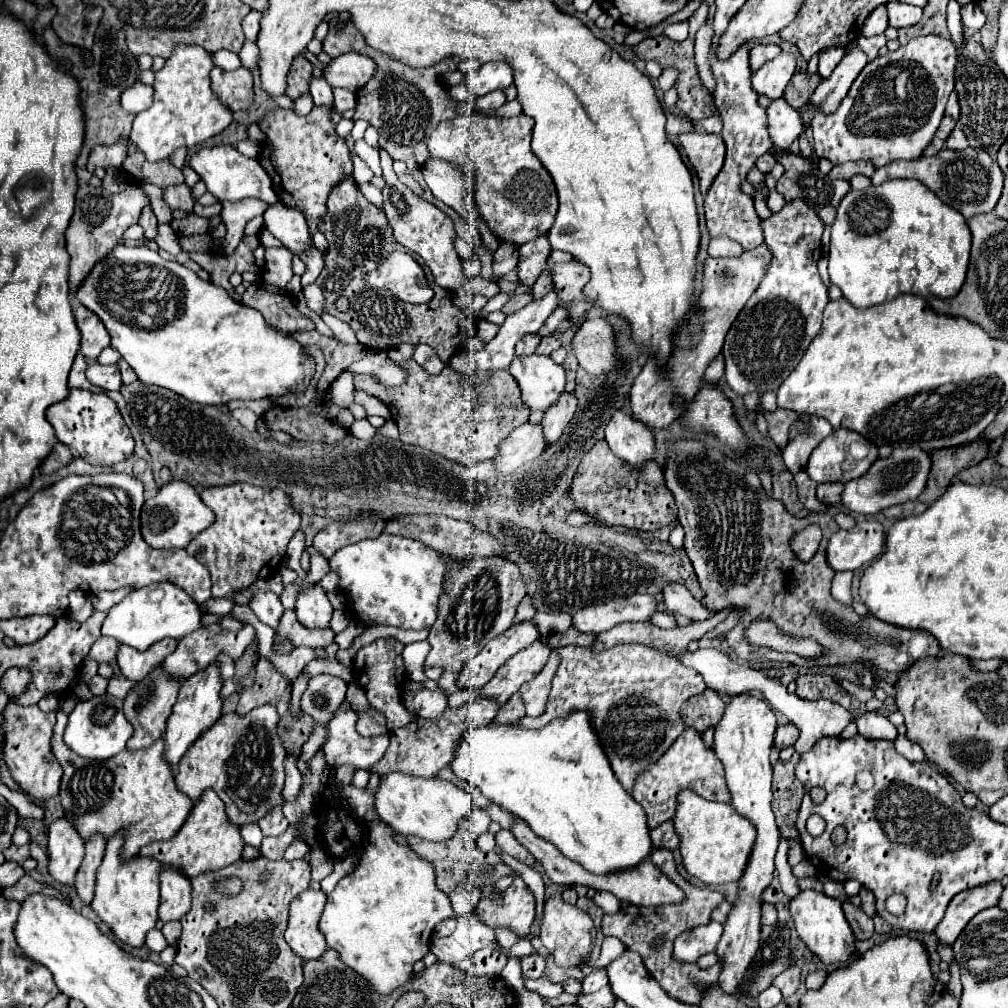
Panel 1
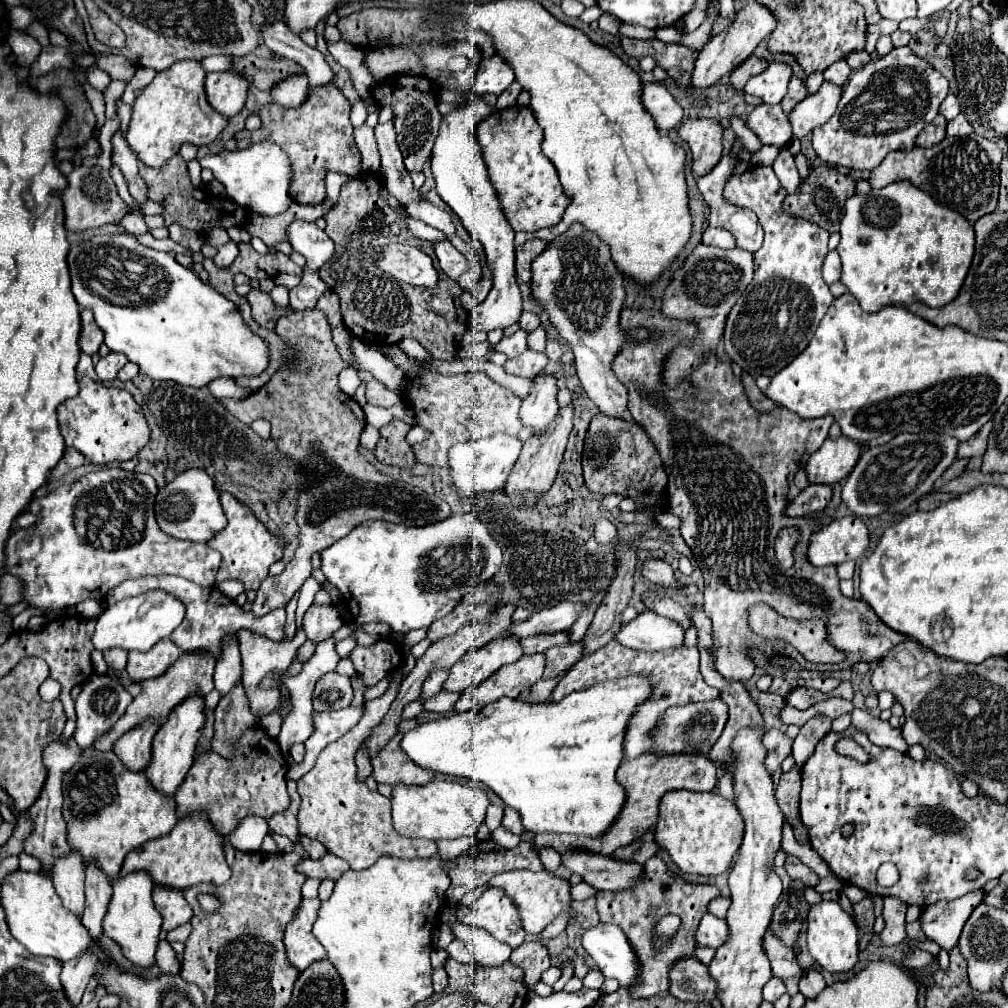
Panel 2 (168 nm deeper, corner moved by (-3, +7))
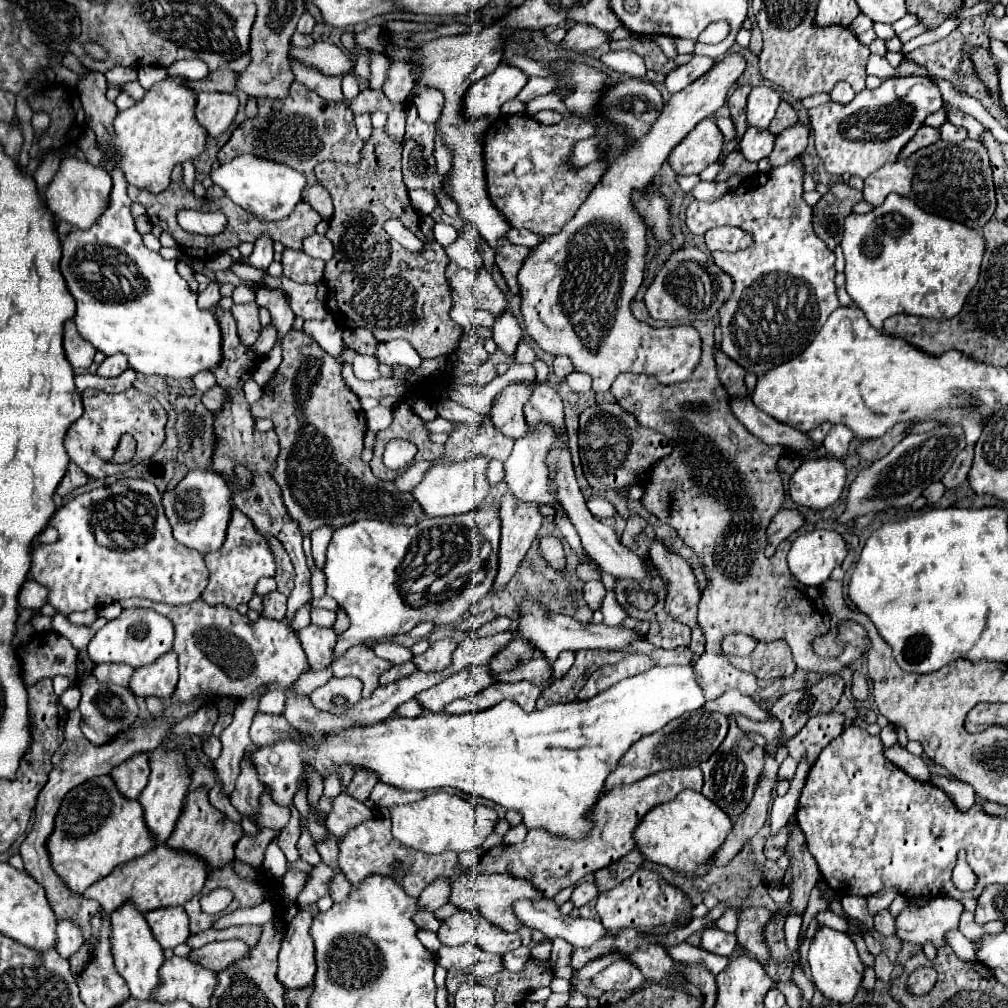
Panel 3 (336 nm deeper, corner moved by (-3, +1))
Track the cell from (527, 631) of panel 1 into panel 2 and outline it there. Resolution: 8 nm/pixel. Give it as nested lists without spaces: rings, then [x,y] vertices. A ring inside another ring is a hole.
[[[511,638],[491,640],[477,650],[469,650],[457,664],[451,666],[443,690],[461,694],[465,688],[479,686],[501,666],[513,664],[521,656],[523,654],[519,654],[519,642],[511,642]]]

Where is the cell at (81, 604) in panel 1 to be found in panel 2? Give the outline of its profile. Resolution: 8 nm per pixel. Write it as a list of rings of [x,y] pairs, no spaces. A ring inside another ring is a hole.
[[[85,600],[79,608],[75,608],[83,618],[95,618],[97,614],[101,614],[103,612],[103,604],[99,602],[99,600]]]

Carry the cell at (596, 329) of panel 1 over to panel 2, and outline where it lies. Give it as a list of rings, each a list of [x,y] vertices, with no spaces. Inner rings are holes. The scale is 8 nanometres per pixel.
[[[625,308],[621,312],[621,326],[629,328],[629,330],[637,328],[637,326],[645,326],[653,332],[653,338],[655,338],[655,340],[653,338],[647,340],[641,346],[623,348],[613,362],[613,368],[615,368],[619,382],[623,386],[627,386],[627,390],[629,390],[627,408],[629,408],[633,420],[649,434],[649,438],[655,442],[655,446],[661,454],[665,472],[669,476],[669,484],[665,490],[665,510],[681,518],[681,536],[687,542],[687,546],[693,550],[693,556],[705,576],[703,608],[713,624],[713,634],[711,634],[713,636],[711,650],[715,656],[713,668],[725,680],[745,682],[755,672],[755,666],[747,656],[749,646],[761,646],[767,652],[767,656],[769,656],[769,646],[771,646],[777,652],[789,654],[799,664],[803,662],[803,658],[797,658],[795,648],[781,648],[779,640],[763,640],[763,638],[755,638],[753,634],[749,634],[747,610],[751,606],[755,606],[757,602],[765,602],[777,614],[781,614],[785,618],[795,618],[795,620],[821,618],[821,620],[825,620],[825,624],[829,628],[831,644],[835,648],[843,650],[847,654],[847,658],[839,664],[809,664],[809,662],[801,664],[807,670],[827,672],[827,670],[851,668],[855,662],[861,662],[861,660],[879,662],[891,650],[891,646],[897,646],[905,636],[889,630],[889,626],[885,626],[877,618],[877,614],[871,610],[871,606],[867,606],[867,602],[855,600],[855,598],[851,598],[851,600],[845,598],[839,592],[839,578],[837,578],[835,566],[815,568],[805,558],[807,540],[811,538],[811,534],[815,530],[829,524],[831,518],[821,518],[819,522],[801,518],[801,522],[799,522],[797,518],[787,518],[783,514],[783,510],[787,506],[787,490],[789,490],[787,474],[797,468],[805,468],[807,458],[811,456],[811,452],[821,448],[821,444],[825,442],[829,428],[835,420],[831,416],[803,420],[797,414],[791,414],[787,408],[773,408],[771,412],[765,412],[765,414],[757,412],[747,402],[743,384],[739,378],[733,376],[729,362],[717,360],[717,356],[713,352],[707,352],[705,360],[687,378],[683,378],[683,382],[677,388],[665,388],[663,360],[669,356],[669,350],[675,348],[675,342],[671,338],[659,340],[659,330],[669,332],[669,328],[679,326],[679,328],[683,328],[683,336],[689,336],[689,340],[693,340],[693,336],[697,334],[697,326],[693,322],[671,320],[663,312],[651,310],[651,308]],[[779,528],[801,530],[799,532],[801,538],[793,552],[795,564],[793,564],[793,568],[787,568],[787,570],[779,568],[779,564],[775,560],[775,550],[773,550],[773,542],[775,542]]]

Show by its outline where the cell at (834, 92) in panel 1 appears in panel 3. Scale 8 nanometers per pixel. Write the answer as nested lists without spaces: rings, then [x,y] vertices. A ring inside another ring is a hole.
[[[795,124],[791,128],[787,128],[787,132],[777,136],[775,148],[771,152],[771,164],[773,166],[783,166],[787,164],[793,156],[803,154],[803,150],[807,148],[807,140],[809,140],[809,128],[805,124]]]

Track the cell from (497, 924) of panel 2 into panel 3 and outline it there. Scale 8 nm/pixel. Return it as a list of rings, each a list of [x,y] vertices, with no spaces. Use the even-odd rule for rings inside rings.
[[[479,912],[453,914],[451,918],[443,920],[437,936],[443,946],[459,946],[469,942],[493,954],[505,954],[521,946],[519,934],[503,932],[497,924],[483,920]]]

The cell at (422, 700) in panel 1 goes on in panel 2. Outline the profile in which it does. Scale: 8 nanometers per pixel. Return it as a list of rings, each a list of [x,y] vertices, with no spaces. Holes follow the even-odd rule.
[[[437,668],[437,670],[433,670],[433,672],[427,676],[427,680],[423,682],[421,700],[431,698],[433,694],[441,692],[441,690],[443,690],[443,682],[447,680],[447,676],[449,676],[449,668]]]

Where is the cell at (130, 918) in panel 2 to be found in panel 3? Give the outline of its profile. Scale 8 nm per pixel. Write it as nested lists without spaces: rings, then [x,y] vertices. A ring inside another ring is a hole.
[[[123,904],[119,912],[111,912],[111,950],[115,958],[117,972],[125,978],[131,996],[149,1000],[151,990],[159,984],[159,968],[165,962],[163,948],[155,944],[155,936],[151,936],[151,928],[147,928],[147,920],[139,908],[131,908],[131,904]]]

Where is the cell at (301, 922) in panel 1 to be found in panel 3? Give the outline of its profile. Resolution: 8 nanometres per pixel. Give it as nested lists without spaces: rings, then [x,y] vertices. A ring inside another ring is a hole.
[[[299,910],[289,922],[285,940],[279,952],[277,978],[285,988],[303,988],[313,984],[315,976],[315,946],[309,934],[313,914]]]

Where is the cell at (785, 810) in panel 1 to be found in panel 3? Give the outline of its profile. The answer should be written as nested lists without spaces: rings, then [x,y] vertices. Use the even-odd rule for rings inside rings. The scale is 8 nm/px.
[[[795,814],[787,822],[787,828],[789,828],[789,838],[787,838],[785,856],[789,858],[791,864],[789,864],[783,880],[787,880],[787,888],[791,890],[791,906],[793,906],[795,914],[803,916],[803,912],[807,908],[809,892],[821,878],[821,872],[819,872],[815,858],[807,850],[805,836],[803,836],[801,828],[797,826]]]

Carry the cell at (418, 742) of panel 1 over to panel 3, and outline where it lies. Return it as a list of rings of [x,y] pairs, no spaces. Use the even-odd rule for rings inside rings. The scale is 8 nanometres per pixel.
[[[377,782],[369,796],[379,806],[395,806],[395,804],[409,804],[425,798],[425,792],[403,792],[401,788],[391,788],[389,784]]]

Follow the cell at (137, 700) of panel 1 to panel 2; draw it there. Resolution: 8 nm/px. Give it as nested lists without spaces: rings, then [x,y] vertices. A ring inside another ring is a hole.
[[[149,722],[147,726],[137,726],[135,730],[129,730],[123,738],[119,738],[119,742],[115,742],[113,752],[131,772],[147,768],[151,760],[151,740],[157,730],[159,726],[155,726],[155,722]]]

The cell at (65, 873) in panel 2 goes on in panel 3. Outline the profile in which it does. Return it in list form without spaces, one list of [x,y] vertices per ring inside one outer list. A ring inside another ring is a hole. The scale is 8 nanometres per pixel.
[[[59,920],[57,926],[57,952],[63,958],[69,958],[77,952],[77,948],[83,944],[83,932],[79,932],[79,926],[73,920]]]

